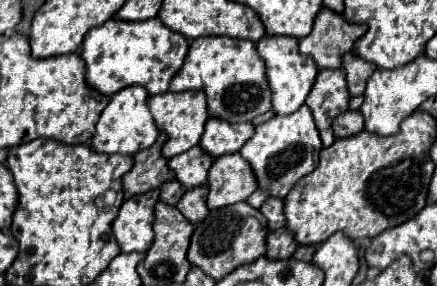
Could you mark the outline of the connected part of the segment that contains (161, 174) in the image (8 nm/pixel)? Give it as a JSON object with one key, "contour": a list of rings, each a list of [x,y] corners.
{"contour":[[[160,134],[148,150],[134,156],[132,170],[126,172],[122,178],[122,190],[126,198],[158,188],[162,182],[174,178],[172,170],[168,168],[168,160],[164,160],[162,156],[164,142],[166,142],[166,134]]]}

